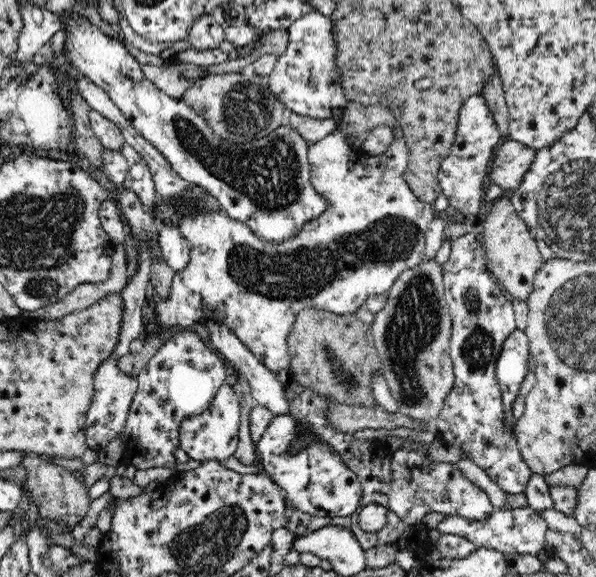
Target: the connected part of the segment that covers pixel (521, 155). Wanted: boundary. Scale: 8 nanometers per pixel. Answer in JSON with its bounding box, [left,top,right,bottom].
[489,140,537,190]

